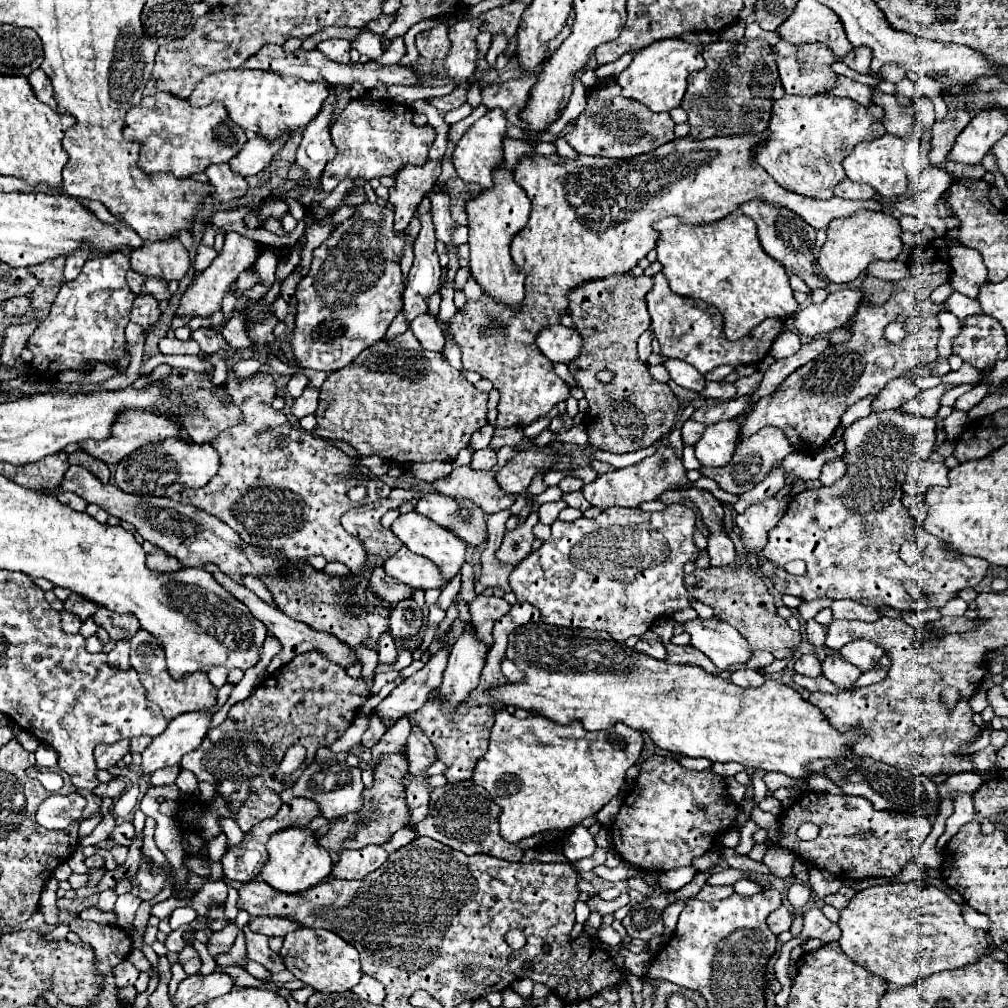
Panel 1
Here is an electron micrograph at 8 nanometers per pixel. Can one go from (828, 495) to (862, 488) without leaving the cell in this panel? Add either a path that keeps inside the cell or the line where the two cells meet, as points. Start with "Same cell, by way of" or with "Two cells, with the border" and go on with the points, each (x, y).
Same cell, by way of (845, 491)

